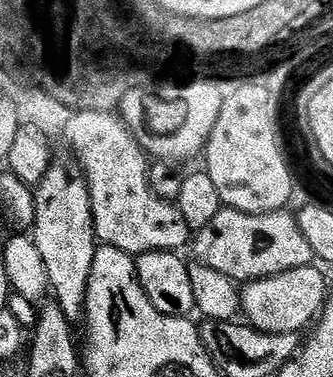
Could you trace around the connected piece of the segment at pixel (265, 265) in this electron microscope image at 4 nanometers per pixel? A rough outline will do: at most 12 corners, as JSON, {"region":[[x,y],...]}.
{"region":[[221,209],[195,236],[198,263],[236,285],[311,267],[287,210]]}

